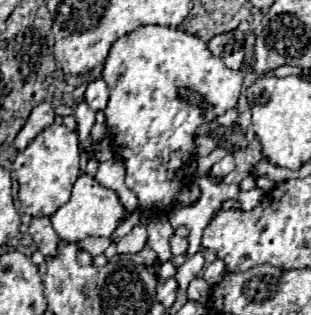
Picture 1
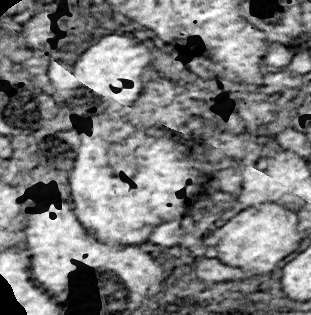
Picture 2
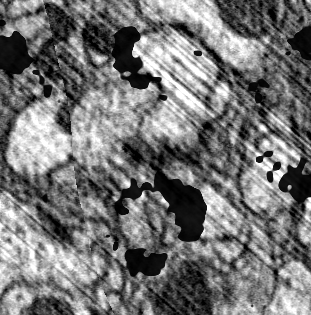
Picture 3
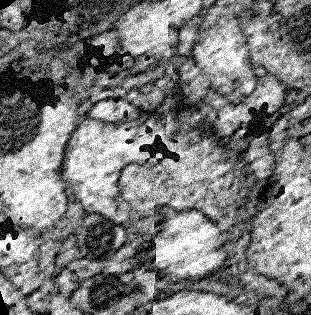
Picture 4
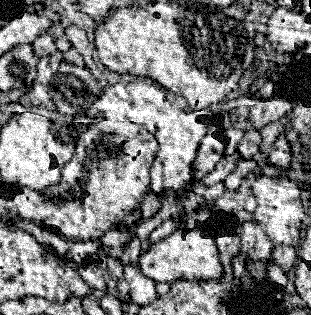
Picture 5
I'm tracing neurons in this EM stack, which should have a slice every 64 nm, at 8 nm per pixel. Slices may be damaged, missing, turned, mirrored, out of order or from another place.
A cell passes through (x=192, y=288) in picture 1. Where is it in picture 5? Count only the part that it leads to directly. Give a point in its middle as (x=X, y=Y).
(x=113, y=307)

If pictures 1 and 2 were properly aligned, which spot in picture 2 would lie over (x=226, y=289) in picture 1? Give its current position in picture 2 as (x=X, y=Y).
(x=289, y=38)

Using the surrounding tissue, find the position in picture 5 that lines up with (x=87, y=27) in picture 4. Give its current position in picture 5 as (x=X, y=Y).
(x=300, y=153)

